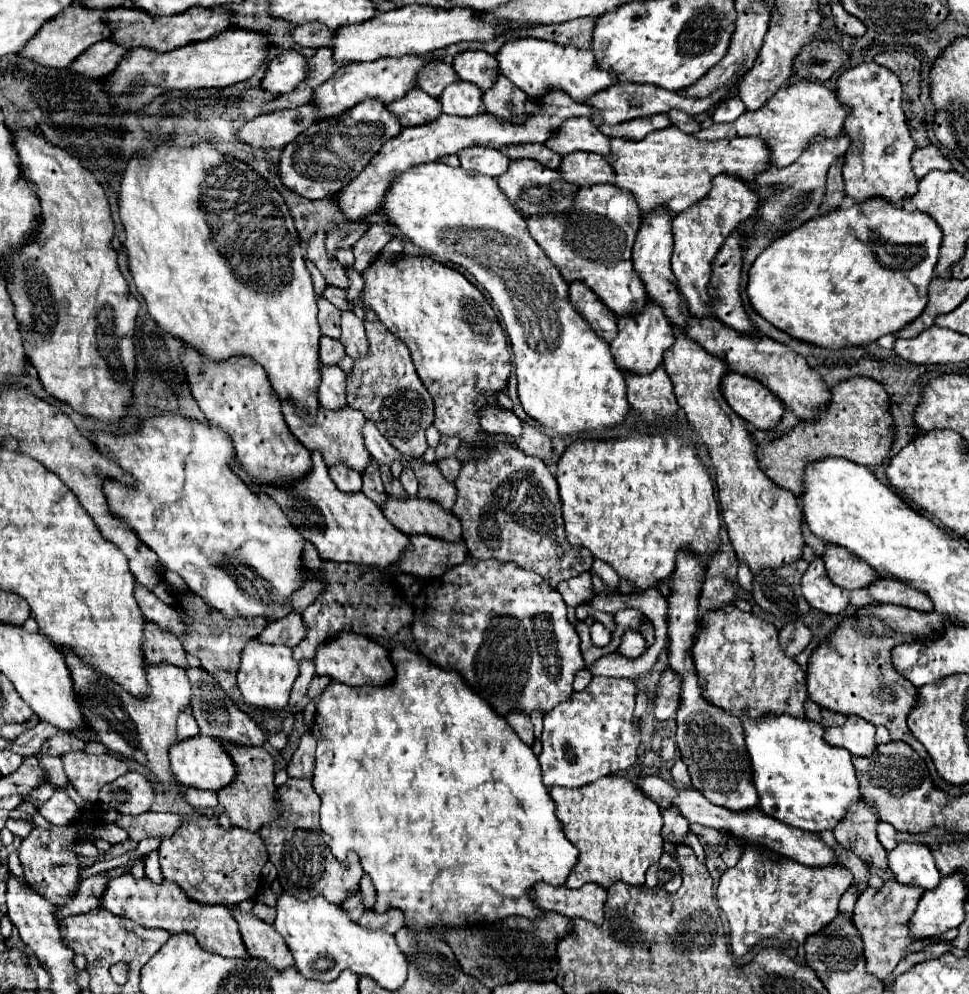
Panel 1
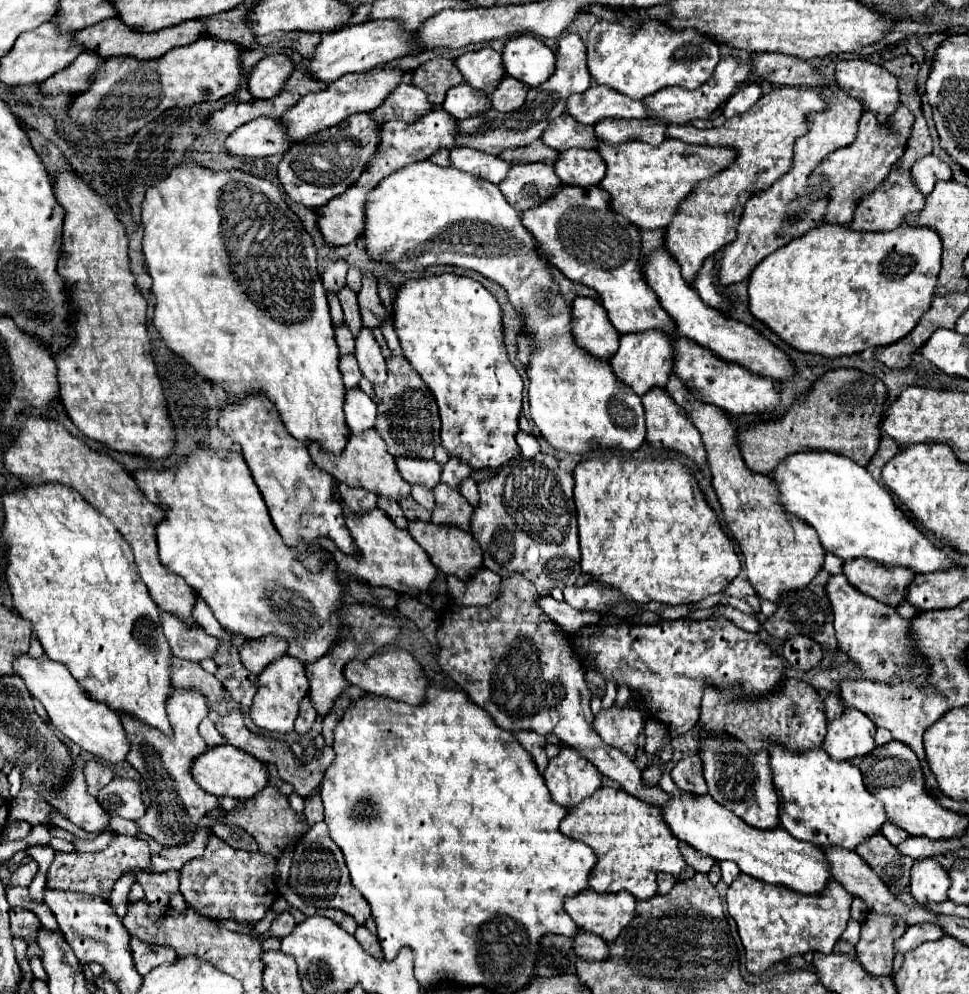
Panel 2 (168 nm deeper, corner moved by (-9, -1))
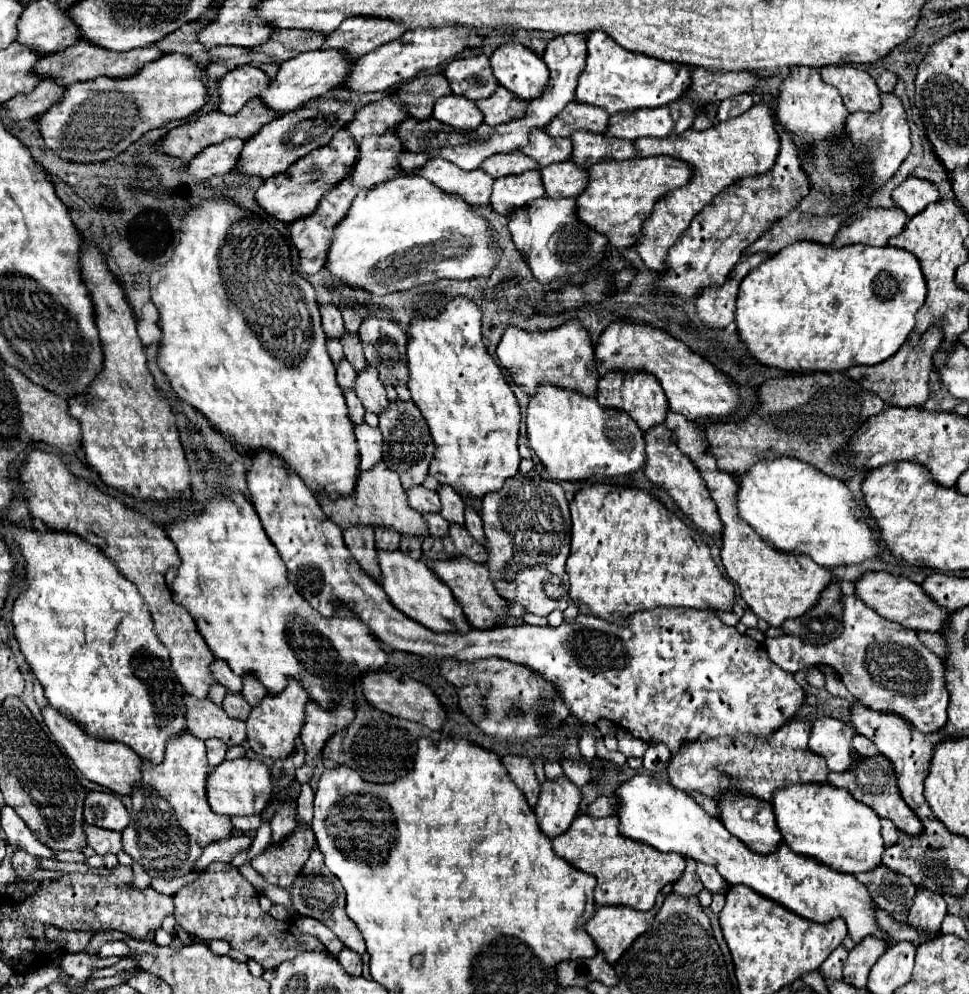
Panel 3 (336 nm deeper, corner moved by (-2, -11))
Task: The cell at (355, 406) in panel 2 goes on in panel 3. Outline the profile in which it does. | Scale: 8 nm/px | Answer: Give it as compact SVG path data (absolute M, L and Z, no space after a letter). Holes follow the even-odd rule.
M363 422L353 428L353 434L355 434L357 446L359 446L359 458L361 458L359 468L371 468L373 464L377 464L377 460L381 460L383 436L381 436L379 428L373 428L367 422Z

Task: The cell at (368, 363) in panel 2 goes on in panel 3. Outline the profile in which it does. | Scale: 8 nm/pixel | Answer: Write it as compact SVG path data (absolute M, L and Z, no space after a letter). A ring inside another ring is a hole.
M365 366L361 372L357 372L355 380L355 394L365 406L365 410L379 414L387 406L387 394L379 380L379 372L373 366Z

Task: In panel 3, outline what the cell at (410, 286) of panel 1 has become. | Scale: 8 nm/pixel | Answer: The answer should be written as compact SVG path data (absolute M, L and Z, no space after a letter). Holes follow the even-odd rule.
M467 296L451 298L437 318L413 316L413 322L407 328L407 370L409 370L409 392L411 400L419 404L423 418L429 424L433 442L435 442L435 458L431 460L429 474L439 480L439 484L449 484L461 496L485 496L487 492L495 492L503 486L503 482L517 474L519 470L519 452L517 452L517 436L519 436L519 402L505 380L505 374L495 364L487 346L481 342L481 318L483 312L479 306Z

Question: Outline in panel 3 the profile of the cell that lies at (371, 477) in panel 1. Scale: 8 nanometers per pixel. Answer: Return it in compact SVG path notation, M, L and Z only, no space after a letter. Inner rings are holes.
M375 526L375 546L379 550L397 550L401 534L389 526Z

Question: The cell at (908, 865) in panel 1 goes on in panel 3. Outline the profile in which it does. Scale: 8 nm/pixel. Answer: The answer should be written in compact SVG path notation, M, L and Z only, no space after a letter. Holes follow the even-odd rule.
M917 888L907 922L913 924L915 928L923 928L925 932L939 934L941 920L945 914L947 914L947 904L941 894L933 892L929 888Z

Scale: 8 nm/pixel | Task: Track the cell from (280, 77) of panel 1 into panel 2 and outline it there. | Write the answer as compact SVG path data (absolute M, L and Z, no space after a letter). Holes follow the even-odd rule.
M286 54L266 56L252 68L248 76L248 92L252 94L252 98L258 98L258 100L272 98L282 90L292 70L294 70L294 64Z

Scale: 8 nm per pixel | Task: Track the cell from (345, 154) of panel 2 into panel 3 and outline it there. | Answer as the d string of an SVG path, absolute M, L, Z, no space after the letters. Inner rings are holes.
M343 128L341 132L337 132L333 136L333 140L327 146L321 146L321 148L309 152L307 156L297 160L291 168L287 168L285 172L279 172L279 174L267 178L259 186L255 200L259 202L259 206L265 212L273 214L281 222L289 224L299 218L305 218L305 216L313 214L319 200L349 174L349 170L357 162L357 156L359 156L359 146L355 144L351 132L347 132L347 128Z

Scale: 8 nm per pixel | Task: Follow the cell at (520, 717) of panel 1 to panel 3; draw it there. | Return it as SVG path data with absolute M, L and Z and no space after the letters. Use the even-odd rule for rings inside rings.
M507 754L501 758L511 780L525 792L529 806L533 808L539 798L539 782L531 764L531 758L525 754Z

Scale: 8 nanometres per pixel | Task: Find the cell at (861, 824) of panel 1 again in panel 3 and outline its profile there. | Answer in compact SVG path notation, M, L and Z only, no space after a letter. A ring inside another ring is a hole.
M879 864L869 872L855 874L855 878L867 886L875 904L885 912L897 916L909 910L909 904L915 896L915 886L907 876Z

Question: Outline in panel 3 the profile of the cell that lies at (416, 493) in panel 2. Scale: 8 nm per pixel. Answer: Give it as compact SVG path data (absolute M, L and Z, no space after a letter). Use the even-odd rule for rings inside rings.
M423 514L425 522L427 522L427 528L429 528L429 534L431 536L443 536L447 532L447 520L441 518L439 514Z

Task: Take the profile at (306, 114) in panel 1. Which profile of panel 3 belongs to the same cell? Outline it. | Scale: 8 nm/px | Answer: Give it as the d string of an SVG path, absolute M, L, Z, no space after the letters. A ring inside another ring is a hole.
M229 138L217 146L205 148L205 152L199 152L197 158L191 160L193 174L205 180L211 176L221 176L231 172L239 162L243 144L245 142L241 138Z

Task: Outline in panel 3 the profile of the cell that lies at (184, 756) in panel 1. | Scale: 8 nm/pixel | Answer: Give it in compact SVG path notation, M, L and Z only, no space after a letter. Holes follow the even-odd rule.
M237 758L225 760L215 766L207 776L207 802L213 812L227 816L249 816L259 814L271 798L271 772L259 760Z

